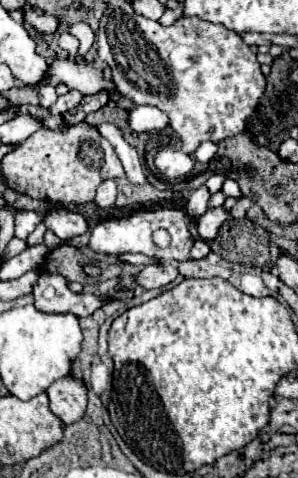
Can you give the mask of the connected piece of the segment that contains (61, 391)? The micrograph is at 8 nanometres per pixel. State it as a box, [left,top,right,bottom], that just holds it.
[46,377,86,425]

